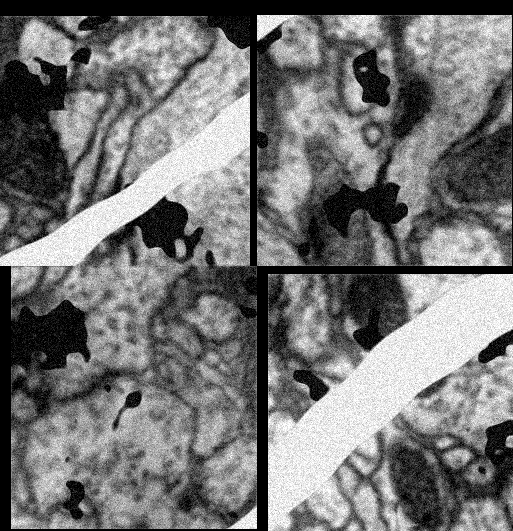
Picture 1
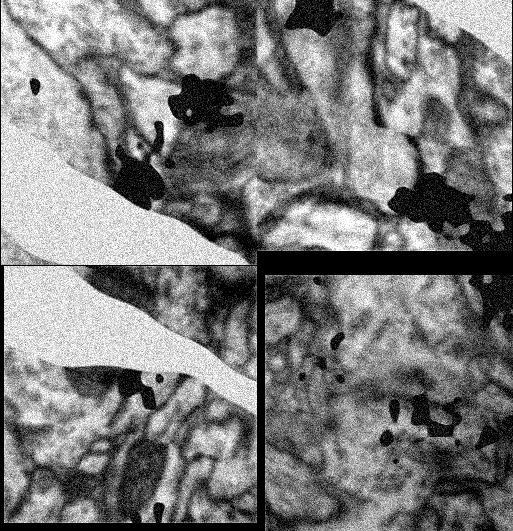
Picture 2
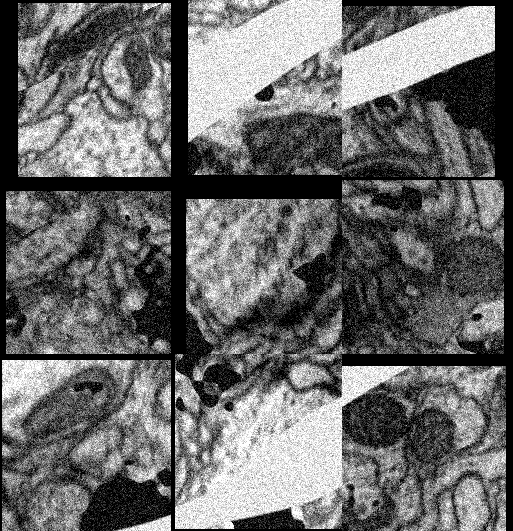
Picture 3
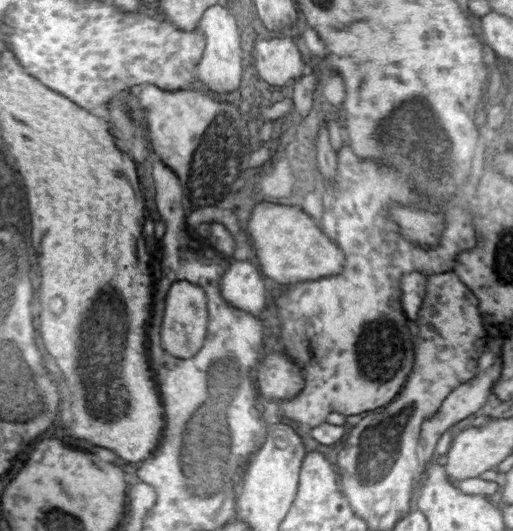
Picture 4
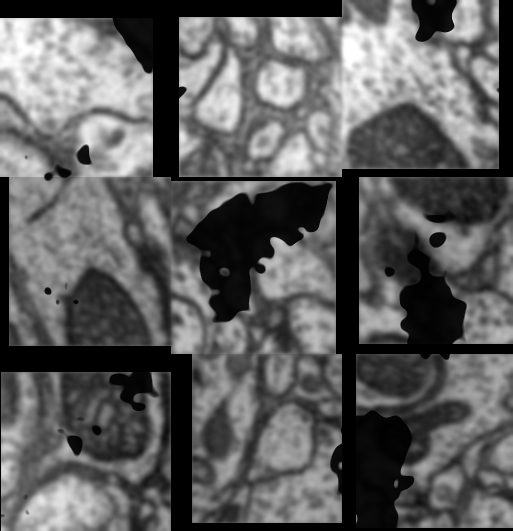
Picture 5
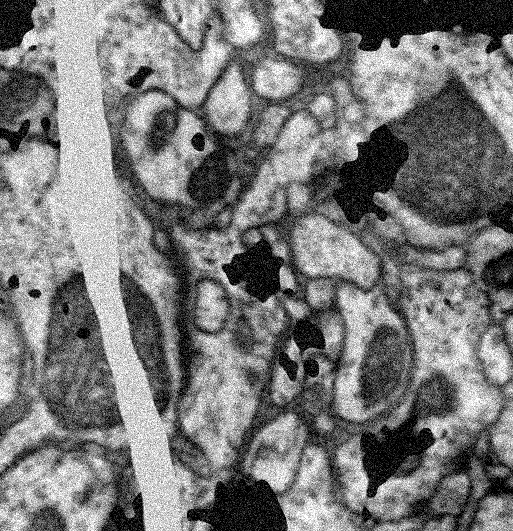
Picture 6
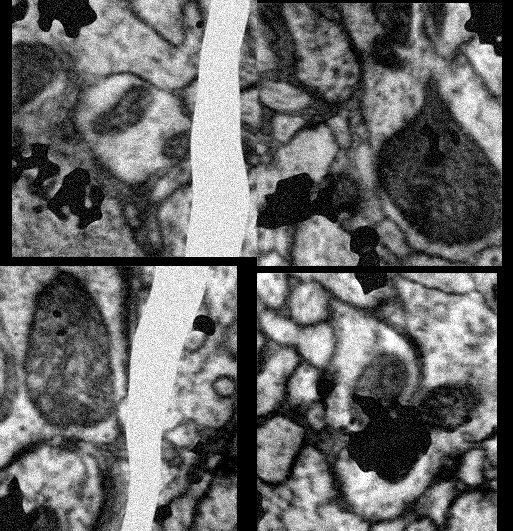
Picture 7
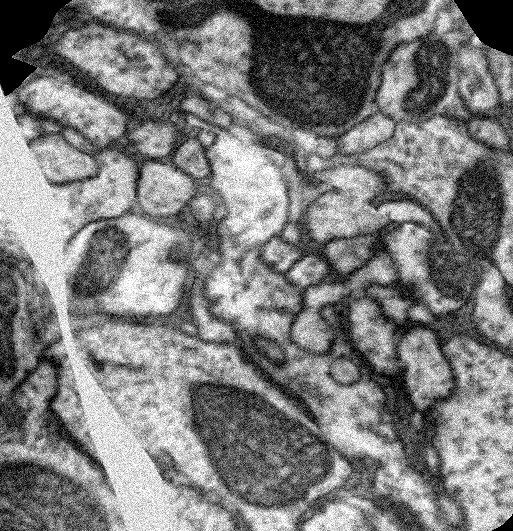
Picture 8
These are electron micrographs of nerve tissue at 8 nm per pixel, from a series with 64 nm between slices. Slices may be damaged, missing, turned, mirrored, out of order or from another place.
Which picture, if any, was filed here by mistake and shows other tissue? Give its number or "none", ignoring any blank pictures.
3

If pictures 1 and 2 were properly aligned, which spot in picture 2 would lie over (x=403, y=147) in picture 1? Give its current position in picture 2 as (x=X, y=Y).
(x=361, y=100)

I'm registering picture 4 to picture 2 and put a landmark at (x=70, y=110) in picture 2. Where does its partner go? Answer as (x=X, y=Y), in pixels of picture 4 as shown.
(x=102, y=148)

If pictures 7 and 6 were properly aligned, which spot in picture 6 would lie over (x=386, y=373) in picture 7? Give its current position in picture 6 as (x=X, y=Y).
(x=385, y=356)

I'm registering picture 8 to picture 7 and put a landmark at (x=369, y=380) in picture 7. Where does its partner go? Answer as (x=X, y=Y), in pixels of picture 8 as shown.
(x=433, y=262)

